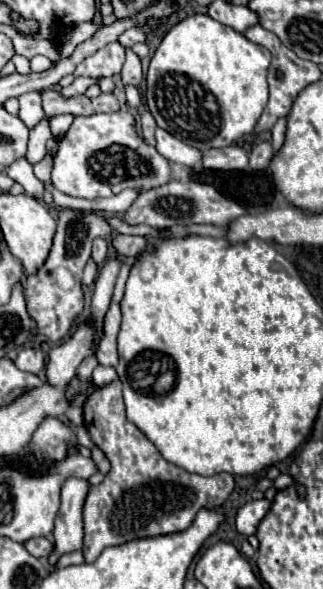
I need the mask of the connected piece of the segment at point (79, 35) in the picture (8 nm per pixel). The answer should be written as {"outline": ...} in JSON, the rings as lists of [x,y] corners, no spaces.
{"outline":[[[94,21],[84,22],[76,26],[73,35],[69,41],[73,44],[73,51],[77,45],[91,37],[99,26]]]}

